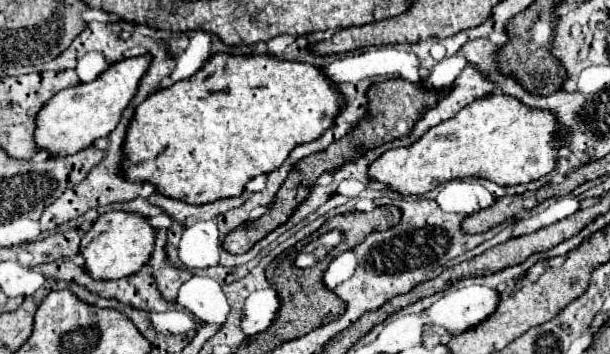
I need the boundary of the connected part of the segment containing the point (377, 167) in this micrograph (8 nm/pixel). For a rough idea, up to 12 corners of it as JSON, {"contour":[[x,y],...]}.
{"contour":[[476,99],[368,173],[422,195],[472,175],[502,187],[556,169],[554,113]]}

